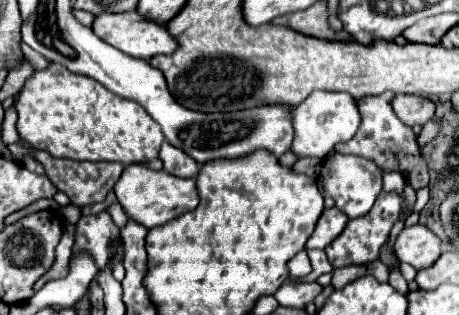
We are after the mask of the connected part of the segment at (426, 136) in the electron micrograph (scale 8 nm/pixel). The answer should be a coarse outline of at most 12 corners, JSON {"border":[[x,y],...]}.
{"border":[[431,120],[423,126],[419,144],[427,142],[437,136],[439,120]]}

